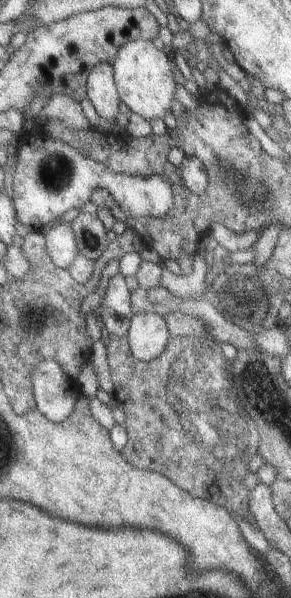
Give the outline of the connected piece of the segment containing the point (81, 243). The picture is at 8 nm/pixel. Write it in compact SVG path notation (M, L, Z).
M78 211L78 216L69 223L72 228L77 252L94 261L107 246L106 230L95 214Z

